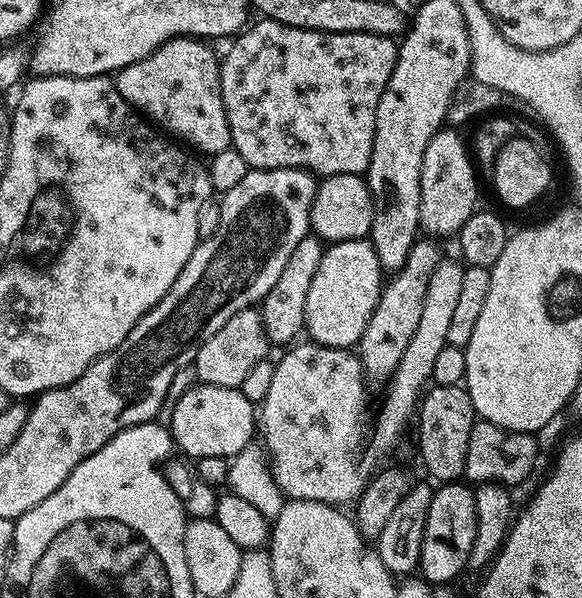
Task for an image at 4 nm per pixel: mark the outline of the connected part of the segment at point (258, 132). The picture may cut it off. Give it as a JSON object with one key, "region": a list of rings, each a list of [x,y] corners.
{"region":[[[267,17],[261,23],[254,23],[247,29],[241,30],[231,40],[231,43],[233,42],[232,48],[225,55],[222,55],[219,60],[220,96],[224,102],[226,117],[230,125],[232,146],[236,148],[238,153],[242,153],[242,157],[247,161],[249,168],[252,169],[269,171],[279,167],[295,167],[316,177],[364,175],[368,170],[368,162],[372,152],[378,101],[396,68],[397,44],[389,36],[374,35],[371,31],[322,31],[316,27],[292,26],[288,23],[280,23],[279,20],[273,17]]]}

